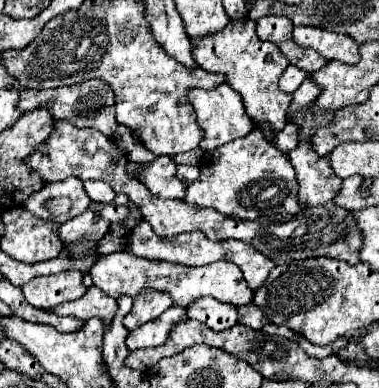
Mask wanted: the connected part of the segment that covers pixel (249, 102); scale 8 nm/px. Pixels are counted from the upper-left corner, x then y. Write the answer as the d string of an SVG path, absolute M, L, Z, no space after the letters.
M248 17L230 19L222 31L212 33L208 37L194 39L192 57L202 69L220 73L226 77L226 83L232 85L240 93L244 101L244 109L252 117L254 123L268 121L274 129L284 127L292 95L278 89L278 77L288 67L288 59L278 51L274 43L258 39L256 21Z

